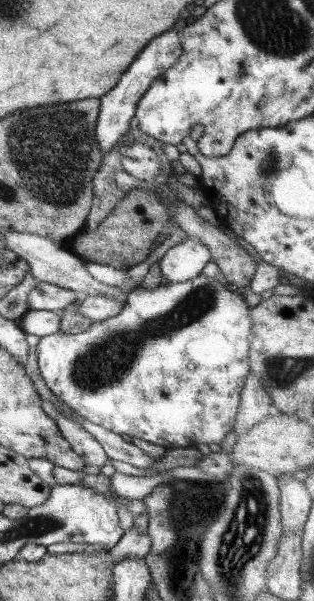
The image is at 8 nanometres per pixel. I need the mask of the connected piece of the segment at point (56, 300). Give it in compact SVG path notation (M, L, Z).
M38 282L28 294L28 305L34 311L53 311L59 313L70 304L80 300L84 295L75 291L64 289L51 283Z

